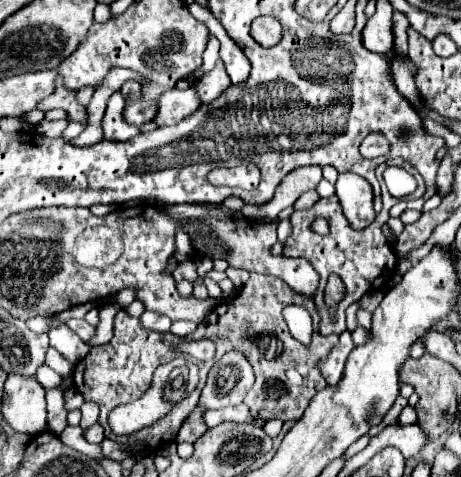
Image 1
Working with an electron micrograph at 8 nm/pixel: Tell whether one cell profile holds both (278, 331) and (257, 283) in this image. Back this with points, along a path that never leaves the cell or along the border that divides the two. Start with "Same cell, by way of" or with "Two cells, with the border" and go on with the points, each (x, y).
Same cell, by way of (265, 317)

